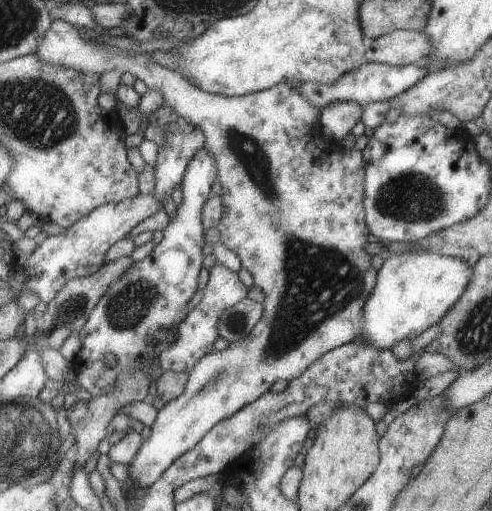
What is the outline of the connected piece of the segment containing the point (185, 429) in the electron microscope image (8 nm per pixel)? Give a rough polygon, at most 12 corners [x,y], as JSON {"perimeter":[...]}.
{"perimeter":[[52,20],[45,64],[130,72],[201,130],[220,243],[264,294],[127,472],[361,334],[362,152],[287,83],[197,89]]}

